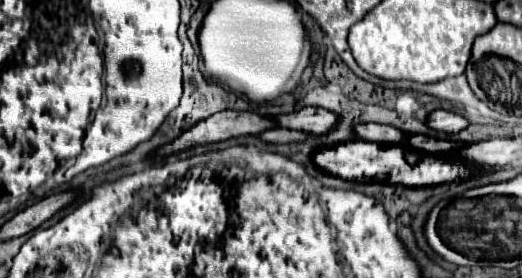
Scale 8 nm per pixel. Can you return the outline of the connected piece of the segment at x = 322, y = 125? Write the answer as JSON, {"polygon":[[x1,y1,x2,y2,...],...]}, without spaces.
{"polygon":[[304,107,296,113,288,113,288,115,280,115,276,117,280,127,288,127,288,129,300,129,300,131,308,131,308,133,328,133,336,127,338,123,338,115,332,111,326,111,322,107]]}

